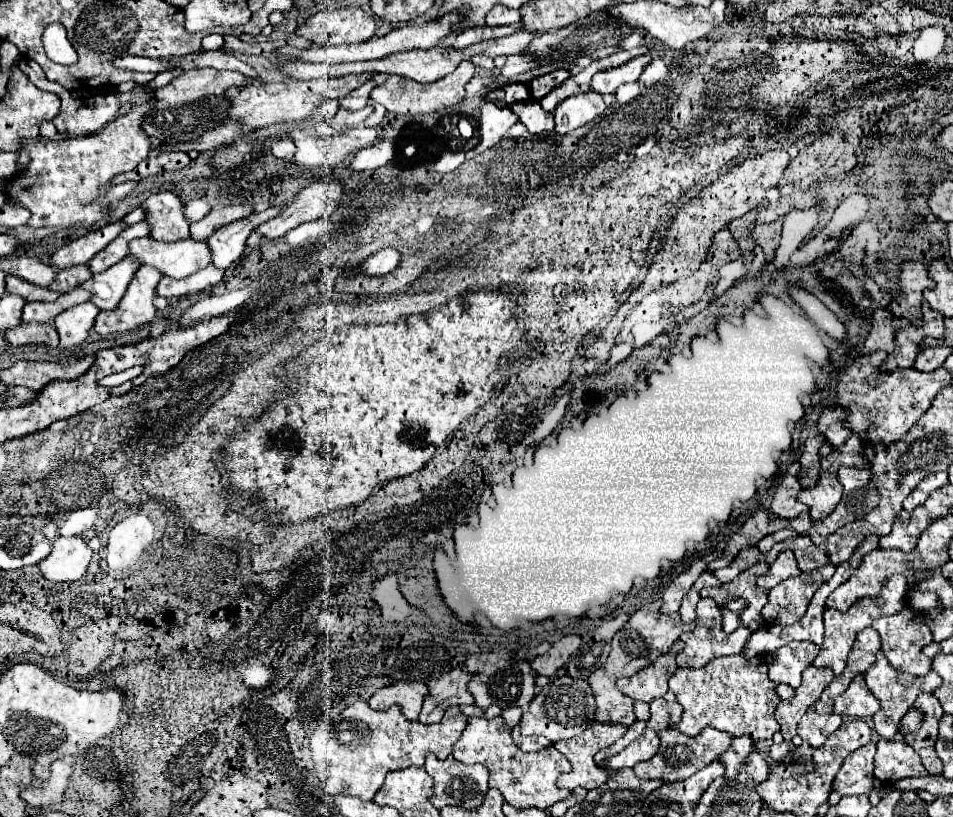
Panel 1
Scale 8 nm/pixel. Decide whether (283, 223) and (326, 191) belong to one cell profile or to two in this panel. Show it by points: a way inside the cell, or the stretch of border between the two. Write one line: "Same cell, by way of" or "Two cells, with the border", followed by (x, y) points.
Same cell, by way of (285, 223)

